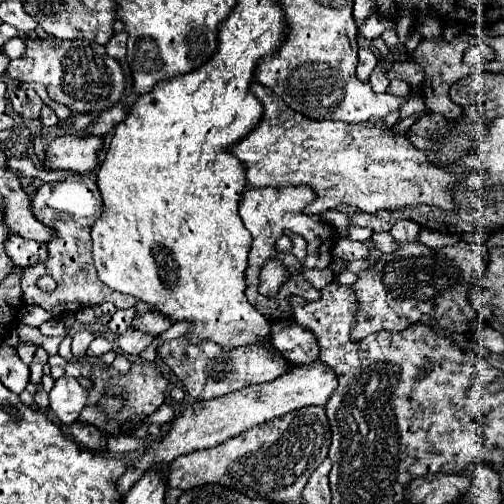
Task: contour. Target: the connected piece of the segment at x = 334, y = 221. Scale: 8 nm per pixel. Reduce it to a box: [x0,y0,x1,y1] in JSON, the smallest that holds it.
[321,209,349,229]

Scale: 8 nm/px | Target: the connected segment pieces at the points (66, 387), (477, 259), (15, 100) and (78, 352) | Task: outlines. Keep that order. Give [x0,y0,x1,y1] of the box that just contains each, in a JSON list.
[[51,377,87,425],[351,219,489,343],[9,89,43,119],[73,329,95,359]]

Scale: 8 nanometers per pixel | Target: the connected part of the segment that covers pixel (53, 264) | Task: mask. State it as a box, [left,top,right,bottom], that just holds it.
[23,175,121,317]

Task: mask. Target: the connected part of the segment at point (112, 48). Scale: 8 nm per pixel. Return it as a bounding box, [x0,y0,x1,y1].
[105,31,127,59]

